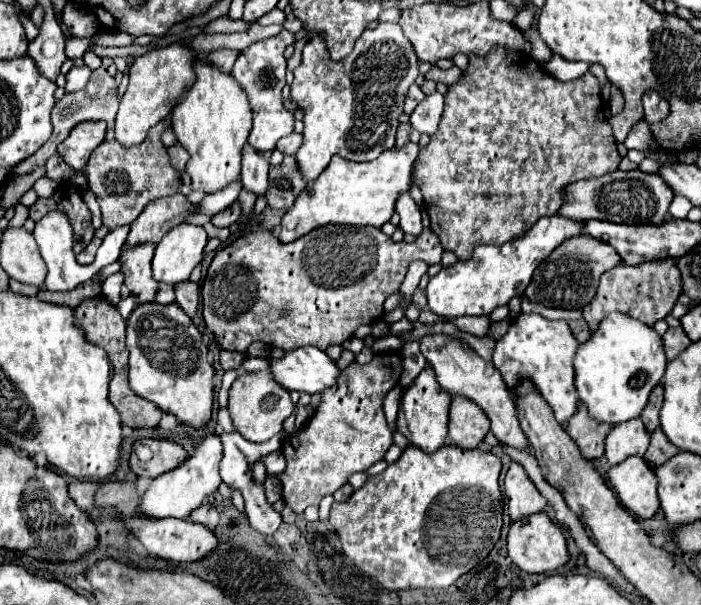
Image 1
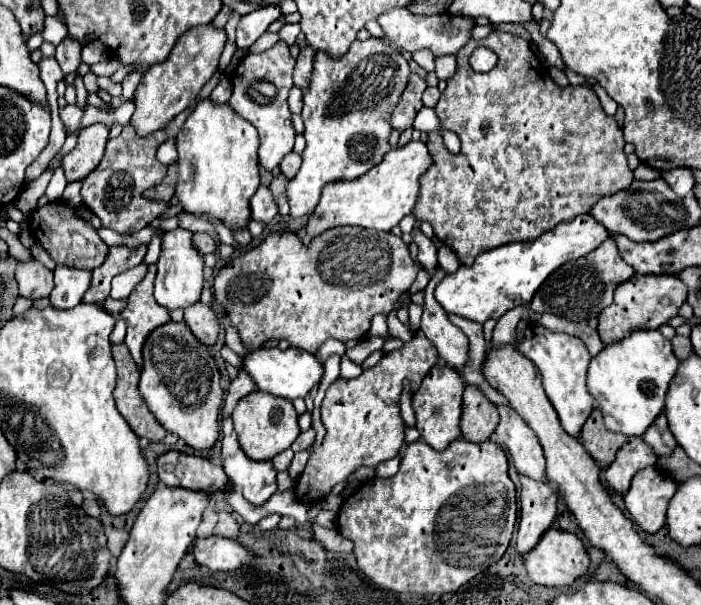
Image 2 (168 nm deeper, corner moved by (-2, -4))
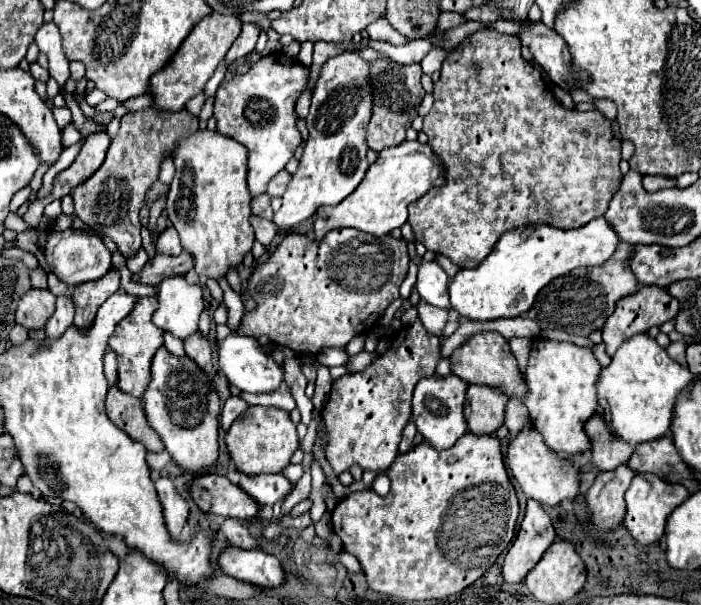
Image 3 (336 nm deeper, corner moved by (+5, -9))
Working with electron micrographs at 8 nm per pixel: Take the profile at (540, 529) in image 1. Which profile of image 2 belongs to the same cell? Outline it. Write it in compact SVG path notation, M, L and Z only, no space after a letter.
M552 527L548 533L544 533L540 543L530 553L524 555L524 565L526 565L528 577L534 583L546 585L546 587L566 587L566 585L572 585L578 577L588 573L590 557L582 545L582 541L574 533Z

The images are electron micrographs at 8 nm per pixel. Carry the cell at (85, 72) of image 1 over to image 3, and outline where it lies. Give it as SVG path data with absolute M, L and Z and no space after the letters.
M53 106L53 116L55 116L55 120L57 120L61 130L71 122L71 110L67 106L63 106L63 108L55 108Z

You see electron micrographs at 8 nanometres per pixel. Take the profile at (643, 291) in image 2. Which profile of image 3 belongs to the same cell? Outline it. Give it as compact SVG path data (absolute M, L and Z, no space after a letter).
M641 286L633 296L625 296L617 302L615 312L605 320L603 326L603 342L607 346L607 354L613 356L615 350L619 348L619 344L627 338L631 338L633 334L639 332L647 332L651 326L661 326L663 322L675 318L679 312L679 304L677 298L673 298L667 288L661 286Z

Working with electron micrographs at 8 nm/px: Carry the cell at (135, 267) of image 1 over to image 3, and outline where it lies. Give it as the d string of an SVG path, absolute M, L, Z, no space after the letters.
M143 296L137 300L133 312L129 312L129 316L125 320L121 320L113 332L113 336L109 338L109 346L117 352L119 356L119 388L127 394L133 396L143 396L147 384L149 384L149 364L151 358L155 356L157 348L163 344L163 330L157 328L151 322L151 314L157 308L157 298L155 296Z

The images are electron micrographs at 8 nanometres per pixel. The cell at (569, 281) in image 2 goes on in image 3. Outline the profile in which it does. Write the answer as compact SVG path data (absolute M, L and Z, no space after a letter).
M619 244L615 254L601 266L593 268L575 268L567 276L559 276L553 282L549 282L545 288L539 290L531 310L527 316L539 324L539 328L551 328L551 330L563 330L569 334L589 336L593 330L601 330L605 320L615 310L615 304L619 298L629 296L637 292L637 278L633 278L633 272L627 264L631 244Z

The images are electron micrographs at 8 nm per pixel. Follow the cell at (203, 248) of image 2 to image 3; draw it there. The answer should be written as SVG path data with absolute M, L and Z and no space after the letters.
M183 250L179 256L157 254L151 262L145 264L145 268L139 274L133 274L133 280L157 286L165 276L185 274L191 268L193 268L193 256L187 250Z

